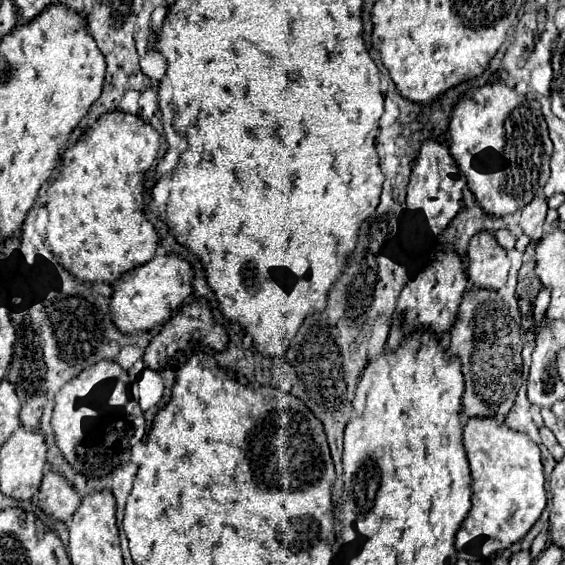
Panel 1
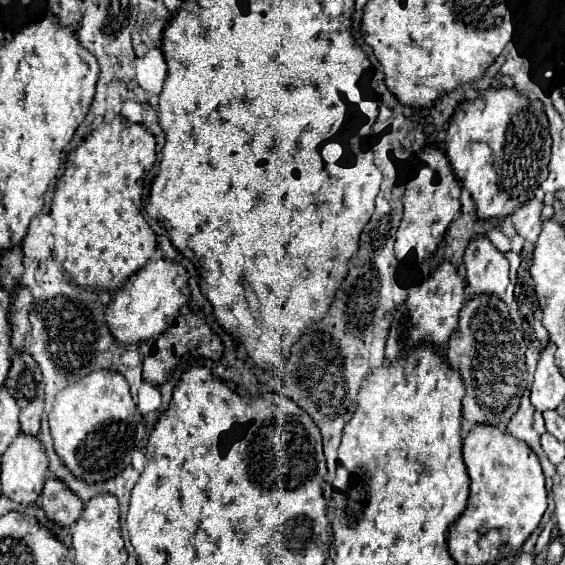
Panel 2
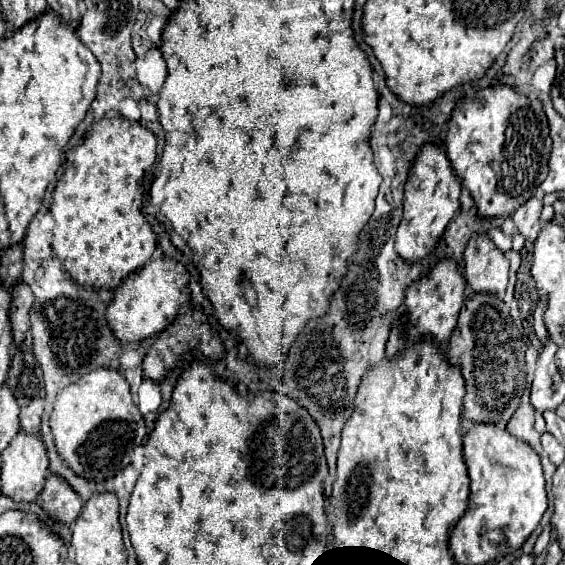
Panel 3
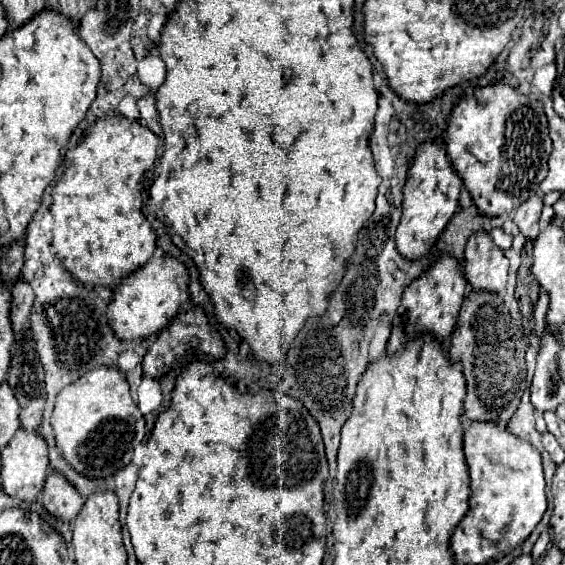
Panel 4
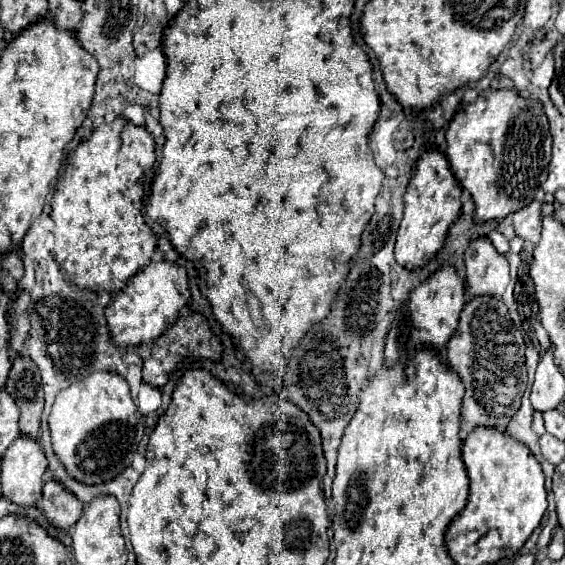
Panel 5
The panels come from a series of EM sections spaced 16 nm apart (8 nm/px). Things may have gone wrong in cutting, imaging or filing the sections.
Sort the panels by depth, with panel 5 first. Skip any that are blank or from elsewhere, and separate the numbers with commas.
5, 2, 3, 4, 1

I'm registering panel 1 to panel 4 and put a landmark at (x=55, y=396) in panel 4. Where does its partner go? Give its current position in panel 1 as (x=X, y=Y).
(x=55, y=394)

